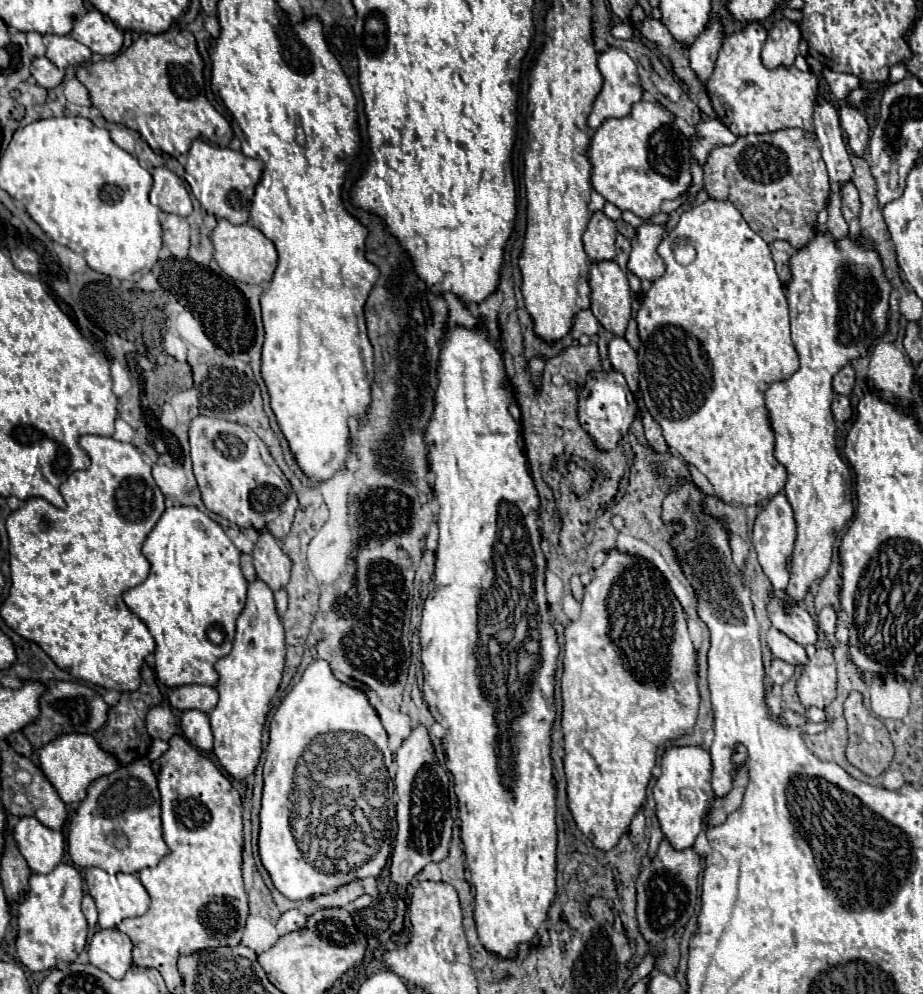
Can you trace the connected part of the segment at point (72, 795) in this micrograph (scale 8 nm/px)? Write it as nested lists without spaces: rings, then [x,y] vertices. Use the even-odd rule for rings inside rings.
[[[89,734],[59,736],[57,740],[53,740],[53,744],[47,744],[45,748],[35,750],[31,760],[43,770],[43,774],[55,786],[55,790],[59,792],[59,796],[65,804],[85,800],[87,788],[91,786],[91,782],[95,782],[101,776],[109,776],[111,772],[115,772],[119,768],[117,760],[113,760],[113,756],[109,756],[107,752],[101,752],[97,742]]]

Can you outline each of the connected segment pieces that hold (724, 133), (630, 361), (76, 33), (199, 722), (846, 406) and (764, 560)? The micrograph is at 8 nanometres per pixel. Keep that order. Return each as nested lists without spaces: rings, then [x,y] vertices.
[[[717,118],[715,120],[699,120],[693,126],[693,136],[689,138],[691,142],[691,154],[697,160],[699,166],[705,164],[709,152],[715,146],[723,146],[723,144],[735,144],[737,136],[725,128],[725,124],[721,124]]]
[[[613,338],[609,342],[609,362],[613,366],[613,370],[621,372],[627,380],[629,390],[633,392],[633,396],[637,398],[637,390],[639,390],[639,382],[637,382],[637,354],[635,350],[627,344],[625,338]]]
[[[99,10],[87,12],[71,30],[71,36],[91,48],[95,54],[111,56],[123,46],[123,32]]]
[[[197,710],[183,712],[183,716],[181,716],[181,730],[183,730],[185,738],[201,754],[209,754],[211,752],[211,748],[213,748],[213,734],[211,734],[209,718],[203,712],[197,712]]]
[[[837,394],[835,400],[833,400],[833,404],[831,404],[831,408],[833,408],[835,420],[845,422],[845,420],[851,418],[851,402],[849,402],[847,396],[839,396],[839,394]]]
[[[785,492],[775,494],[769,504],[757,514],[755,518],[755,526],[751,532],[751,542],[757,550],[759,556],[759,564],[765,572],[765,576],[771,580],[775,590],[785,590],[787,582],[789,582],[789,558],[793,552],[793,542],[795,542],[795,518],[793,518],[793,510],[791,504],[785,496]]]

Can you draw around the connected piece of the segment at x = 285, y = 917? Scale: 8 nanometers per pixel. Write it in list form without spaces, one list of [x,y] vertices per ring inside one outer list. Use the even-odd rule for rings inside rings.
[[[289,910],[289,912],[281,914],[281,918],[277,920],[277,932],[283,936],[287,932],[303,928],[305,924],[307,924],[307,914],[303,914],[299,910]]]

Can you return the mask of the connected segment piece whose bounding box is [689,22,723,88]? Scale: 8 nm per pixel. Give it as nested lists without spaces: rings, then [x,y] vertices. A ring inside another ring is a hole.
[[[719,22],[709,24],[701,32],[701,36],[689,46],[689,64],[703,88],[707,86],[707,80],[711,78],[713,68],[715,68],[715,58],[721,48],[721,40],[723,40],[721,30],[723,26]]]

